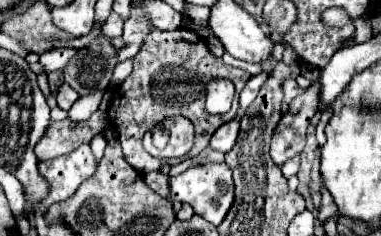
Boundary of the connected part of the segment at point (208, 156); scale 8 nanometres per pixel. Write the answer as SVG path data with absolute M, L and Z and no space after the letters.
M205 148L199 156L187 158L187 160L183 160L183 162L179 162L177 166L173 166L171 172L169 172L169 176L177 176L177 174L185 172L185 170L191 168L191 166L199 166L199 164L205 164L205 162L223 162L223 160L225 160L225 154L223 154L223 152L217 152L217 150L213 150L213 148Z

